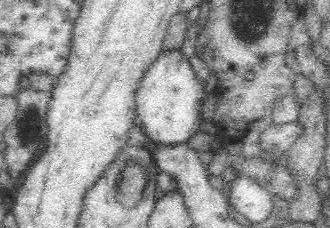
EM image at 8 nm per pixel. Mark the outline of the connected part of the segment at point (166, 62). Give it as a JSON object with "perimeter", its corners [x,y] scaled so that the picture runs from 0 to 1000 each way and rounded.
{"perimeter":[[[539,219],[488,228],[430,342],[409,425],[412,518],[427,526],[424,557],[436,566],[445,627],[494,649],[561,632],[600,570],[609,535],[603,469],[618,430],[612,360],[570,263]]]}

